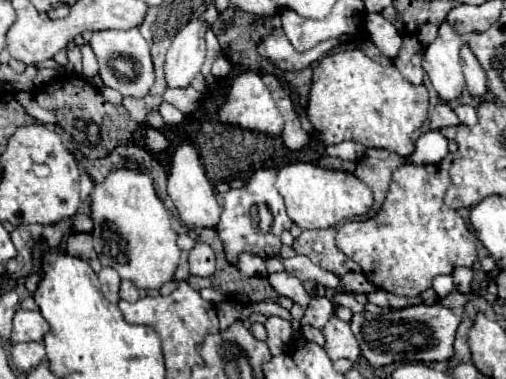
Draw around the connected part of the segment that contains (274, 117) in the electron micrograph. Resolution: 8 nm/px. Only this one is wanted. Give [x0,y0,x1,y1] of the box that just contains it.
[219,71,283,135]

